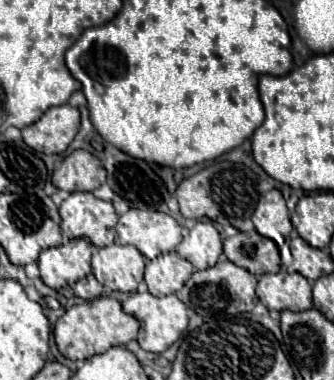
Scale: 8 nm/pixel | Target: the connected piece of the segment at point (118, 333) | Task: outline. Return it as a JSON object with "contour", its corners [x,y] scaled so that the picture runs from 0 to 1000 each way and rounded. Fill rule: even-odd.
{"contour":[[[293,782],[210,808],[162,855],[162,897],[198,945],[246,950],[287,929],[311,929],[341,908],[377,908],[407,892],[413,866],[419,850],[395,829],[377,829],[347,787]]]}

